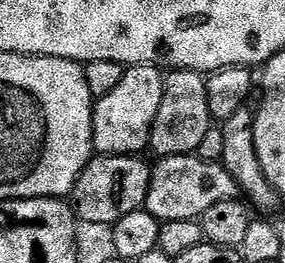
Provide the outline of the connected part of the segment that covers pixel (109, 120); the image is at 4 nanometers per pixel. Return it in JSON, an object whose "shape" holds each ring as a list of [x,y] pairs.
{"shape":[[[131,65],[126,68],[123,80],[120,81],[119,87],[115,87],[115,91],[111,91],[111,95],[103,95],[96,98],[93,107],[93,147],[98,154],[106,157],[132,157],[134,155],[144,154],[144,149],[148,150],[151,145],[153,135],[153,124],[155,123],[155,115],[159,115],[159,103],[163,103],[163,91],[165,90],[165,77],[162,70],[155,65]]]}

